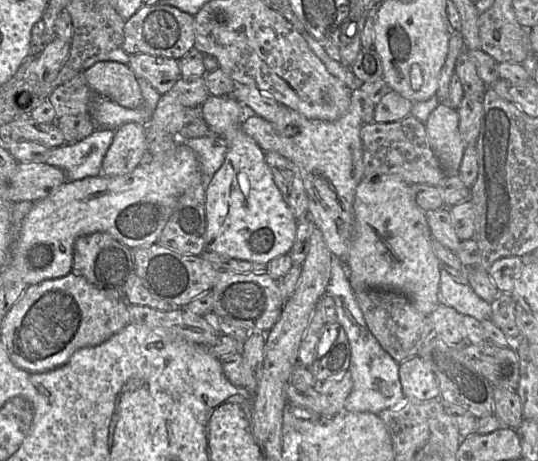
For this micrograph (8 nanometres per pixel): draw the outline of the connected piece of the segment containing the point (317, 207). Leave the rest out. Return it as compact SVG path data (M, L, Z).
M352 92L347 113L336 121L308 119L289 108L282 122L270 123L255 114L250 114L242 124L243 131L259 145L264 152L276 152L292 161L300 170L304 189L308 196L308 217L323 235L324 242L332 255L344 260L350 249L355 229L354 199L359 183L364 179L363 145L360 131L363 122L362 92Z

